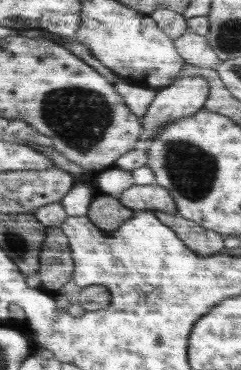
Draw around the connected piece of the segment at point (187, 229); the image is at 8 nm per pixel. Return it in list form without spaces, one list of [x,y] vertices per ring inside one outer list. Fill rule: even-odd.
[[[153,211],[153,215],[167,227],[173,229],[177,237],[185,243],[185,247],[201,256],[209,256],[224,252],[224,236],[220,233],[205,229],[180,217],[178,214]]]

